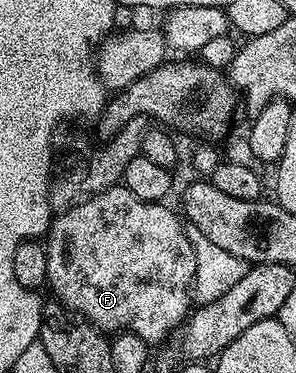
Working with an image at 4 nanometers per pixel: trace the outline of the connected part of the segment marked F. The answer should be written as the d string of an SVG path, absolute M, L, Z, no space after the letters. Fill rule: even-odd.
M122 184L110 186L101 194L84 197L71 209L56 213L45 235L46 285L55 293L54 301L86 318L101 331L136 334L148 344L163 342L167 337L168 341L193 309L197 272L193 244L180 215L176 211L175 214L163 202L137 200L137 196Z

